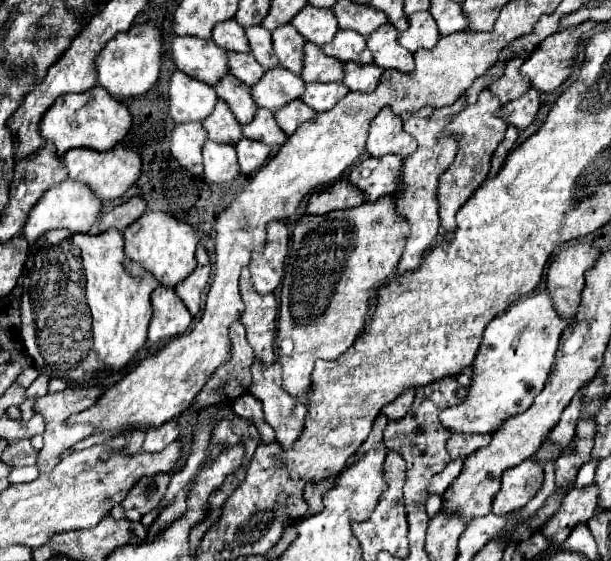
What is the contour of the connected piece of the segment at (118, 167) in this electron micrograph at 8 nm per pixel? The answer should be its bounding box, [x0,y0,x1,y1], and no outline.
[63,147,143,201]

